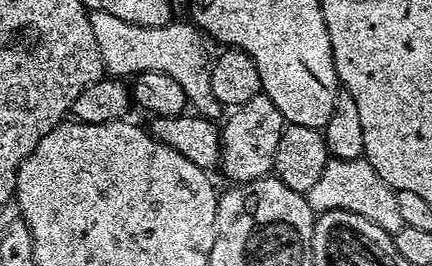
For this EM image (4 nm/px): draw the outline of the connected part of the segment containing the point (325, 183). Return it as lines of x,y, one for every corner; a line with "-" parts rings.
332,157
326,167
322,167
322,175
314,187
310,187
307,193
308,202
315,214
325,213
327,209
341,209
342,211
354,211
354,215
362,215
362,219
370,219
370,223
378,223
382,231
395,235
402,231
402,215
398,208
396,190
390,188
383,179
370,167
370,163
364,158
338,159

